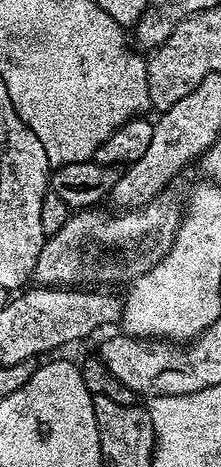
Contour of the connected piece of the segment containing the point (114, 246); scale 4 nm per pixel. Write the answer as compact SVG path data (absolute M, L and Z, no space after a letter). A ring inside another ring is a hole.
M165 192L159 194L157 198L148 202L139 208L128 208L123 212L116 212L120 214L107 214L104 208L80 208L75 212L69 213L66 224L62 224L62 228L58 228L58 232L47 235L42 244L42 248L38 252L38 260L36 261L35 268L32 269L31 277L33 279L37 278L35 281L42 286L51 286L53 288L72 288L77 284L96 284L92 282L124 282L123 284L131 283L132 279L145 274L154 268L154 264L158 264L166 256L166 252L170 252L170 248L174 244L174 236L178 232L180 227L180 219L182 217L182 202L172 195L172 192Z

